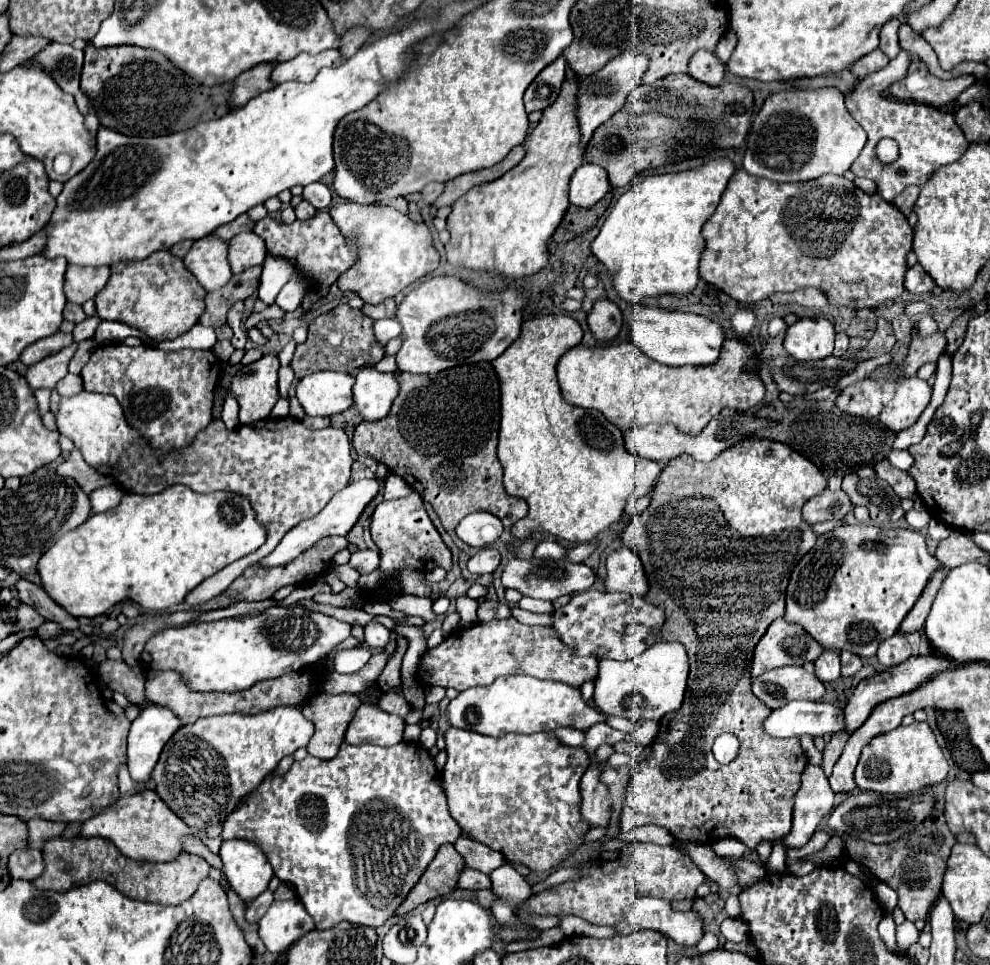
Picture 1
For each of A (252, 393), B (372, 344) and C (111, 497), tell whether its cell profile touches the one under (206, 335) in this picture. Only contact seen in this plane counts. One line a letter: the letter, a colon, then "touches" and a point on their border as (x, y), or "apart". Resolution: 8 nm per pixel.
A: apart
B: apart
C: apart

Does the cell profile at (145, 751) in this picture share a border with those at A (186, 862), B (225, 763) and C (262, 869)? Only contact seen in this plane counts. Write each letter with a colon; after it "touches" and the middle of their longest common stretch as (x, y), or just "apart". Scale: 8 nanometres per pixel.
A: apart
B: touches (161, 751)
C: apart

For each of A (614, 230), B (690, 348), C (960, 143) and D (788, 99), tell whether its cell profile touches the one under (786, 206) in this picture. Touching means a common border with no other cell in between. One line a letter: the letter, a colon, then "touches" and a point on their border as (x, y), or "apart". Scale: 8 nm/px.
A: touches (707, 220)
B: apart
C: touches (883, 198)
D: touches (788, 181)

